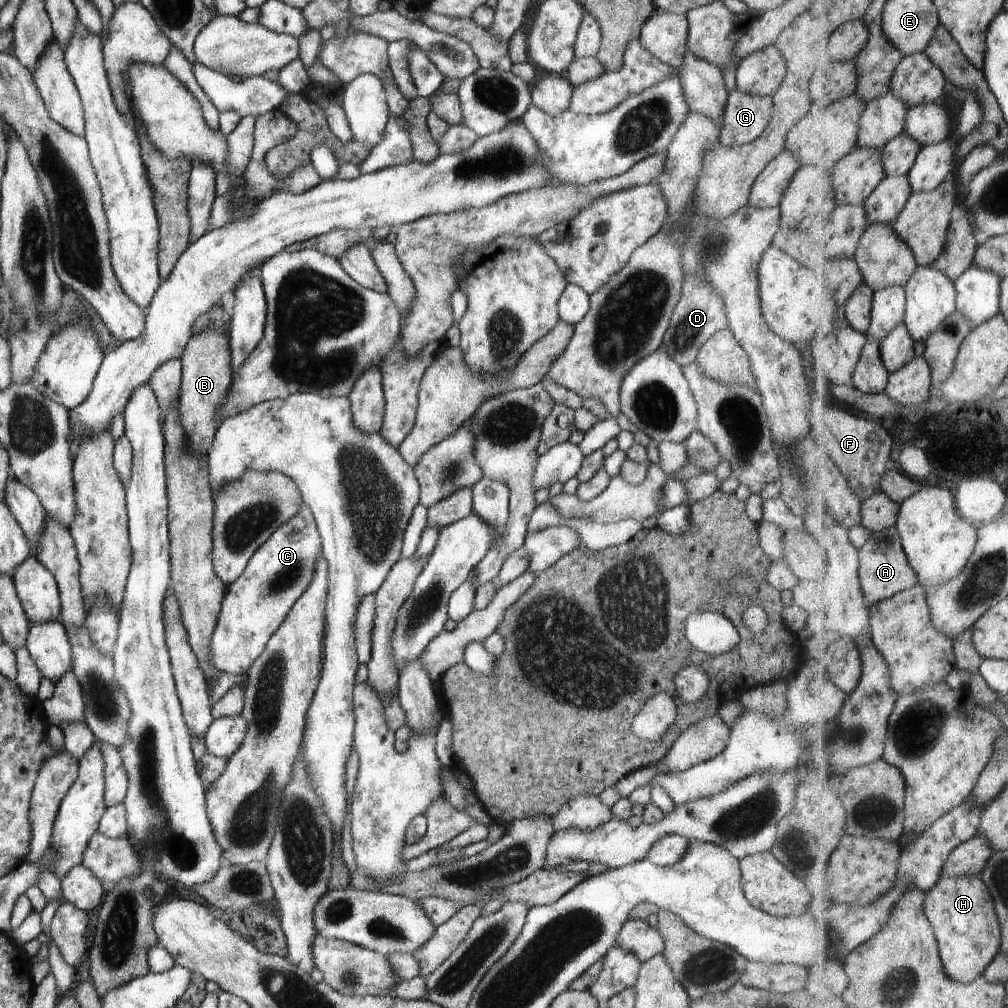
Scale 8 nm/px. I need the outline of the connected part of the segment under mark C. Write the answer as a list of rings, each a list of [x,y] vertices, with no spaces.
[[[303,504],[297,515],[277,528],[255,550],[242,576],[226,586],[210,645],[211,663],[219,672],[236,676],[247,672],[286,618],[292,604],[310,584],[320,553],[321,538],[314,517]]]

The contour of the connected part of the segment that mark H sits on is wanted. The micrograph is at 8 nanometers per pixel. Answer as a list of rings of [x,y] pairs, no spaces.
[[[981,875],[942,877],[928,893],[925,909],[936,930],[947,973],[965,983],[982,976],[1003,948],[1003,928],[997,902]]]

